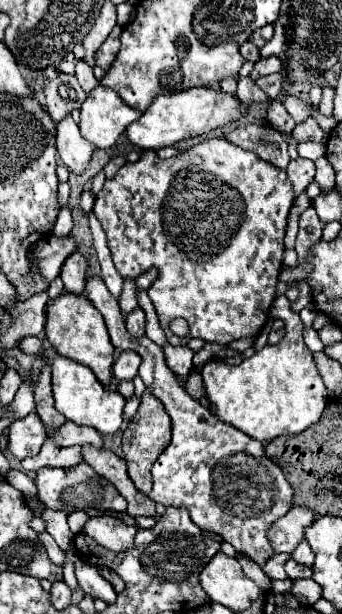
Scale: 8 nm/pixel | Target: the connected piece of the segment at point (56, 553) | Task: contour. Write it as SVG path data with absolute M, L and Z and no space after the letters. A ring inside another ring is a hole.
M48 532L38 534L38 536L40 536L40 542L44 544L50 560L52 560L54 564L58 564L58 566L64 566L64 564L66 564L66 554L64 554L64 550L54 542L54 538L52 538Z

